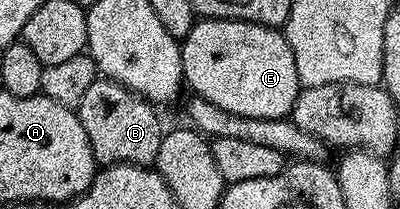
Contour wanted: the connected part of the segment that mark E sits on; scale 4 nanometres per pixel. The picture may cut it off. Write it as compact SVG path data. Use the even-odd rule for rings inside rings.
M202 18L194 22L191 33L181 43L181 60L188 90L193 95L219 105L227 113L248 119L283 119L292 112L297 94L303 88L295 69L295 53L276 27L263 27L261 23L245 23L242 19Z

